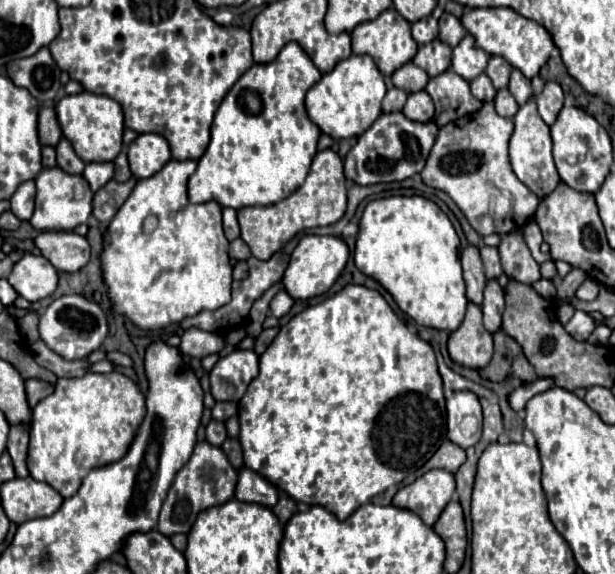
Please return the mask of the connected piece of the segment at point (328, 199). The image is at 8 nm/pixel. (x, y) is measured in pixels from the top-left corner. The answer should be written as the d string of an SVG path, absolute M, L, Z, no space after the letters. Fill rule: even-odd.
M325 149L315 155L305 183L293 195L289 195L277 205L243 207L237 211L241 225L241 239L249 245L253 257L267 261L299 231L337 223L343 217L345 207L347 207L347 179L343 175L343 161L335 151Z

